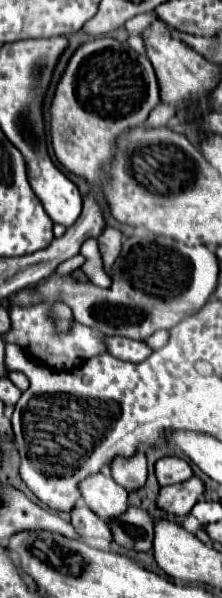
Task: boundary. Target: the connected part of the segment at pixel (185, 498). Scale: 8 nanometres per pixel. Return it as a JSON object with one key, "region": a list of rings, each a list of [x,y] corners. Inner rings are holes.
{"region":[[[192,476],[182,484],[164,486],[156,498],[156,506],[168,514],[186,516],[192,510],[192,506],[200,500],[202,492],[204,492],[202,482],[196,476]]]}

